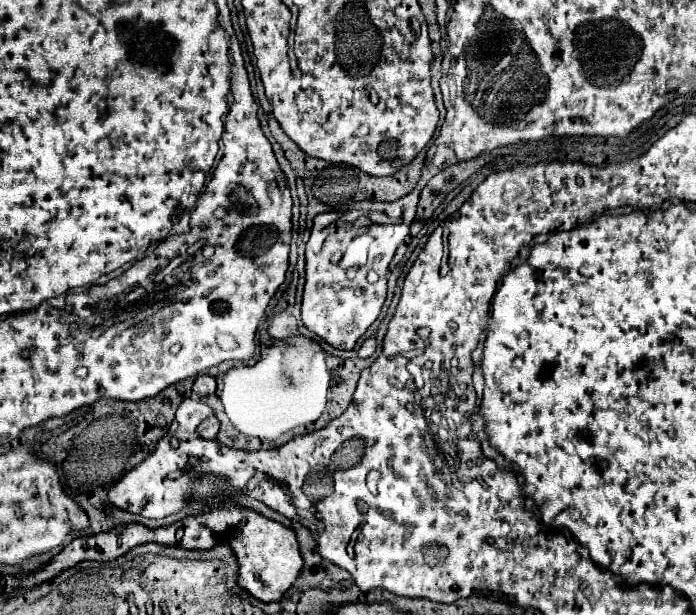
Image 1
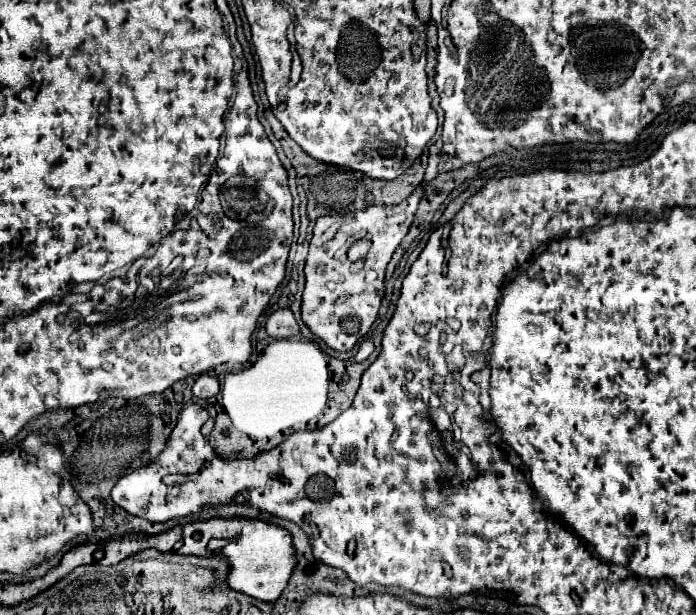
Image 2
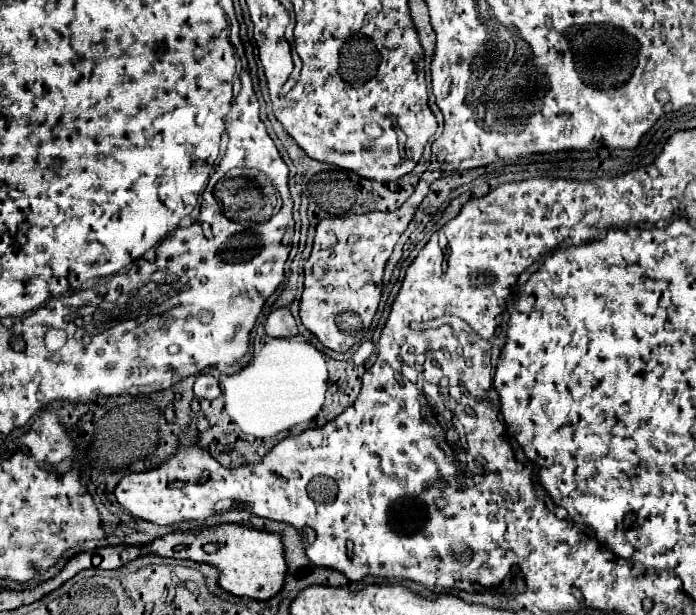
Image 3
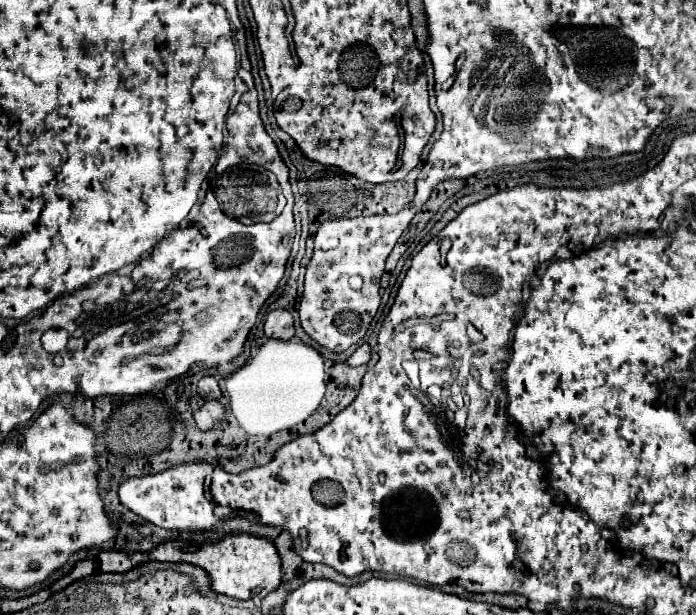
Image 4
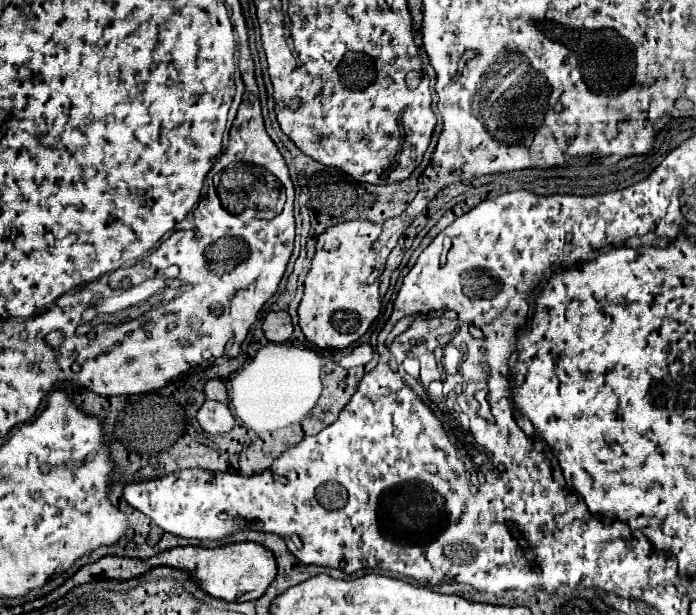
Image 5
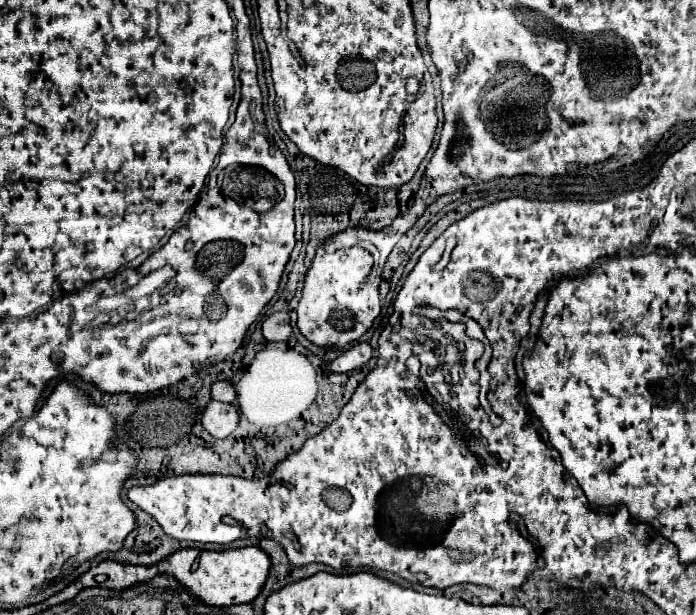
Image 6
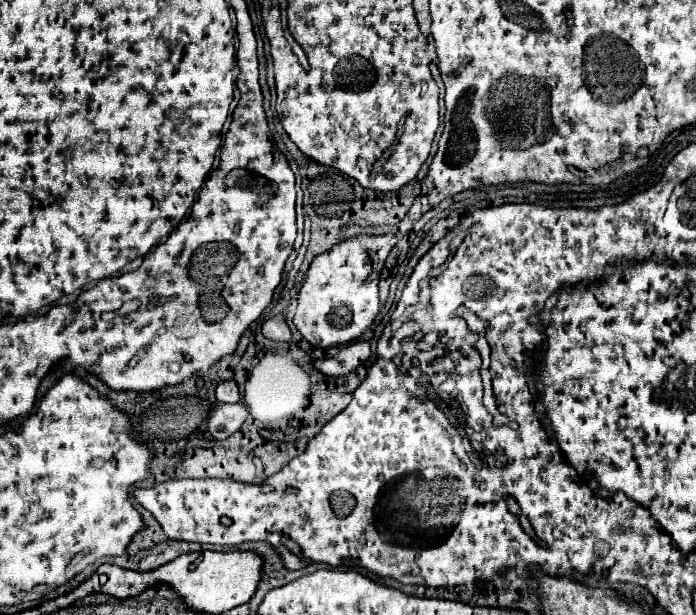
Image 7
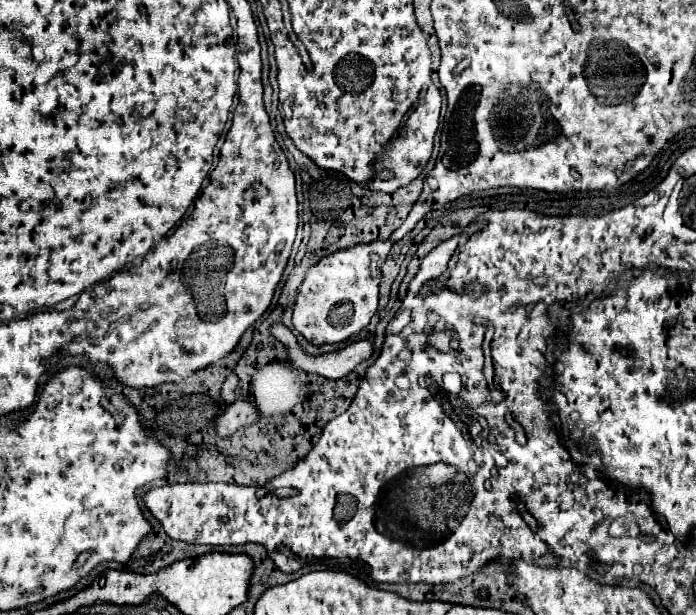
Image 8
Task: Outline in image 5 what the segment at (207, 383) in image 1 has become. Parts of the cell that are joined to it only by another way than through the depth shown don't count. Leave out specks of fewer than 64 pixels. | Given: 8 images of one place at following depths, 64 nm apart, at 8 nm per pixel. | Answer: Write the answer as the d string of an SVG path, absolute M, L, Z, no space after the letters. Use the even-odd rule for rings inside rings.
M208 380L206 398L208 400L218 400L218 402L228 402L228 388L224 386L222 380Z

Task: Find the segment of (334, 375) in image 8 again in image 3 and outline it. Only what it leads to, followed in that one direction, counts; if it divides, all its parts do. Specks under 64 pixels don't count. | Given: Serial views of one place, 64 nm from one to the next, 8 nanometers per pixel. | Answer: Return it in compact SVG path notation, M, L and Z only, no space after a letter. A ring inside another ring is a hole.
M278 308L274 310L266 324L264 324L264 330L268 336L272 338L292 338L298 334L298 328L296 328L296 322L294 322L294 316L290 314L288 308ZM362 342L360 348L356 350L356 354L352 356L352 362L354 364L364 364L368 360L368 356L372 354L372 350L374 350L374 344L372 342Z

